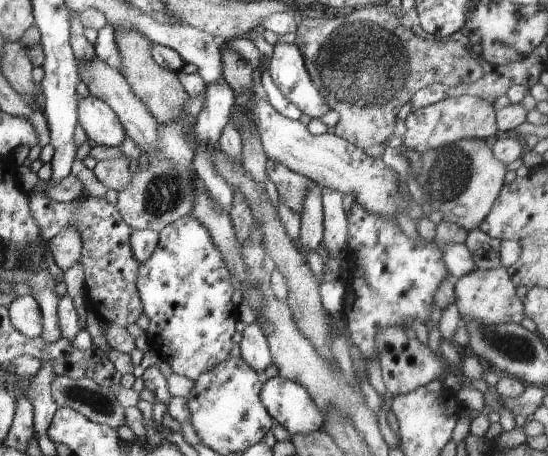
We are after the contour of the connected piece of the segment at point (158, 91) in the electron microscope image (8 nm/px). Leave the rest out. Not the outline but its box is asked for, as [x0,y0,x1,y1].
[113,27,190,124]

